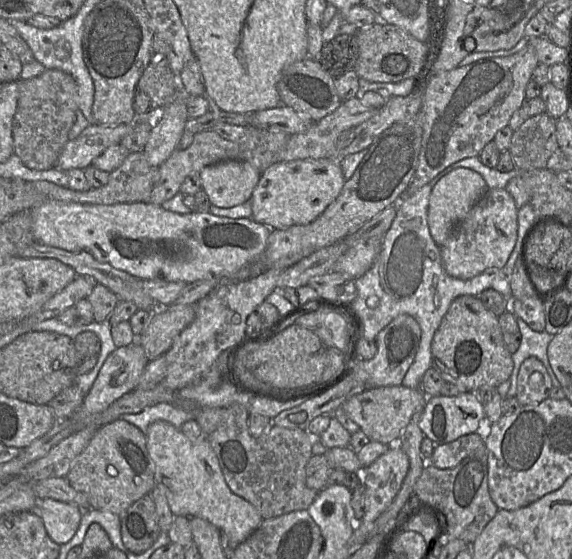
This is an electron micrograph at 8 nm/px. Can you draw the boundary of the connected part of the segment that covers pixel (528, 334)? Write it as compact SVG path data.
M514 315L514 317L521 333L521 342L518 350L512 354L514 368L509 378L511 383L517 384L520 366L522 362L530 356L540 360L548 374L555 375L547 356L547 348L554 335L546 331L533 331L521 318L516 315Z

